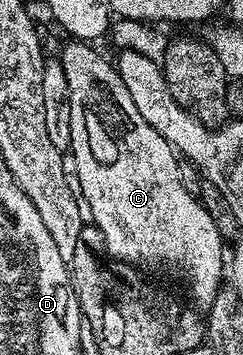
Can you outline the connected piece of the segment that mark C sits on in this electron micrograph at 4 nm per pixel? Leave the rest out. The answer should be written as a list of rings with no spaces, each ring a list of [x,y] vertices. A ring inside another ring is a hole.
[[[74,38],[68,39],[66,41],[68,44],[64,46],[63,53],[57,56],[57,59],[60,64],[62,64],[63,69],[65,70],[65,78],[69,81],[69,130],[71,131],[71,153],[73,154],[73,158],[77,162],[77,178],[79,179],[79,191],[85,194],[85,202],[89,202],[89,210],[91,211],[90,223],[94,224],[95,227],[101,230],[101,234],[103,235],[103,241],[105,242],[105,246],[107,247],[106,255],[113,260],[122,260],[125,264],[133,264],[138,266],[140,269],[148,270],[147,268],[156,268],[159,272],[168,272],[169,275],[172,276],[173,279],[176,280],[179,284],[184,284],[185,287],[191,291],[190,299],[193,301],[194,307],[199,310],[206,310],[213,306],[213,298],[217,296],[220,288],[224,287],[225,284],[225,252],[223,256],[223,247],[225,247],[225,241],[223,239],[222,234],[218,232],[217,224],[210,218],[209,211],[205,210],[205,206],[199,200],[198,196],[194,196],[193,194],[189,194],[189,190],[185,190],[185,186],[181,186],[181,177],[177,174],[177,166],[179,165],[180,157],[177,155],[174,148],[171,147],[171,143],[165,139],[164,136],[161,135],[157,130],[153,128],[149,124],[149,122],[145,122],[141,114],[137,112],[137,108],[133,104],[133,99],[129,96],[129,91],[125,88],[125,83],[122,81],[121,74],[118,72],[116,65],[112,63],[111,60],[107,61],[105,57],[102,56],[101,53],[98,52],[98,47],[92,46],[90,43],[84,42],[82,40],[76,40]]]

